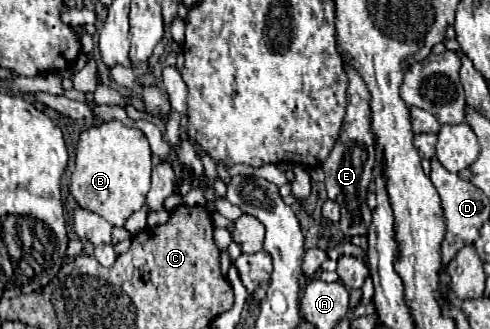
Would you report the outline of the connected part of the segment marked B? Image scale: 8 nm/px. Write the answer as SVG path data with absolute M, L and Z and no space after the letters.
M104 121L80 133L76 147L76 169L70 177L70 193L80 207L98 213L114 227L122 227L126 219L138 211L150 189L152 153L146 135L122 121Z

